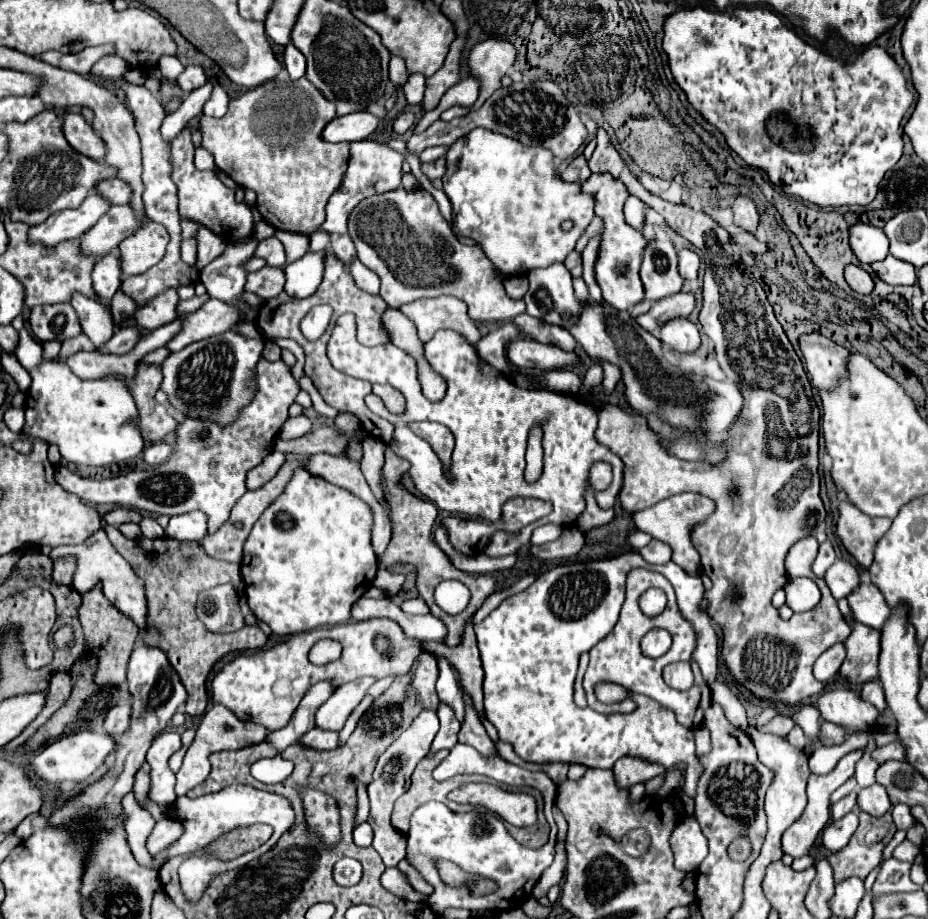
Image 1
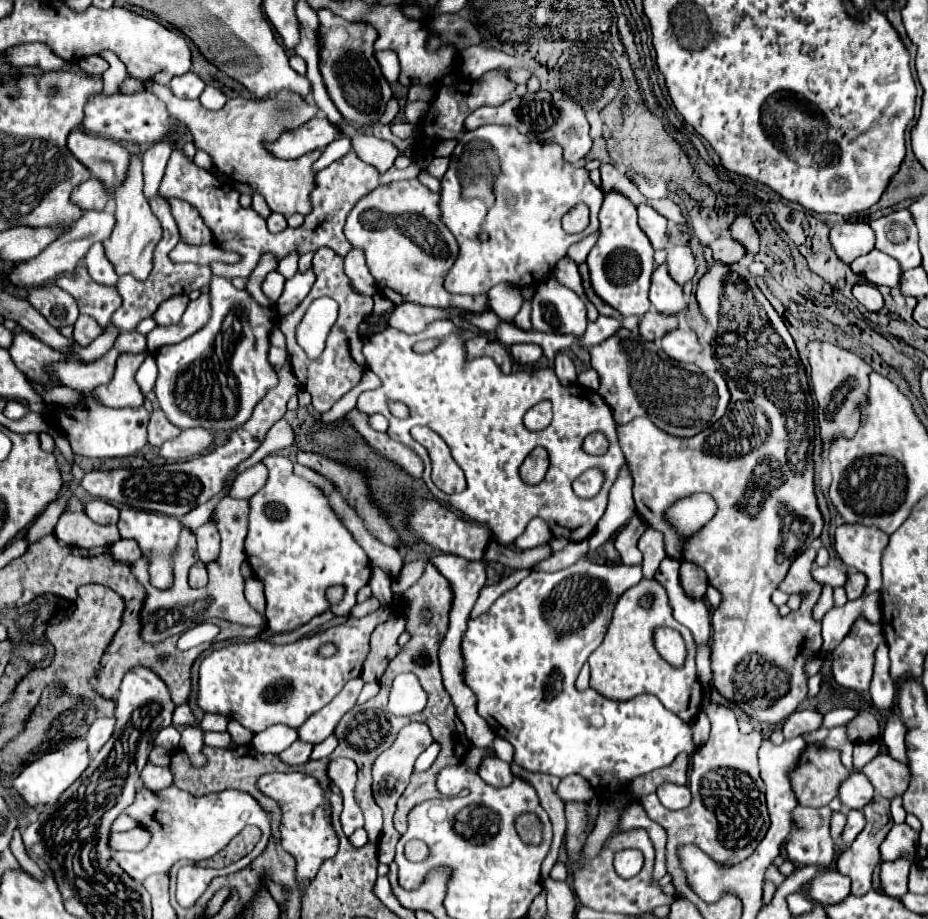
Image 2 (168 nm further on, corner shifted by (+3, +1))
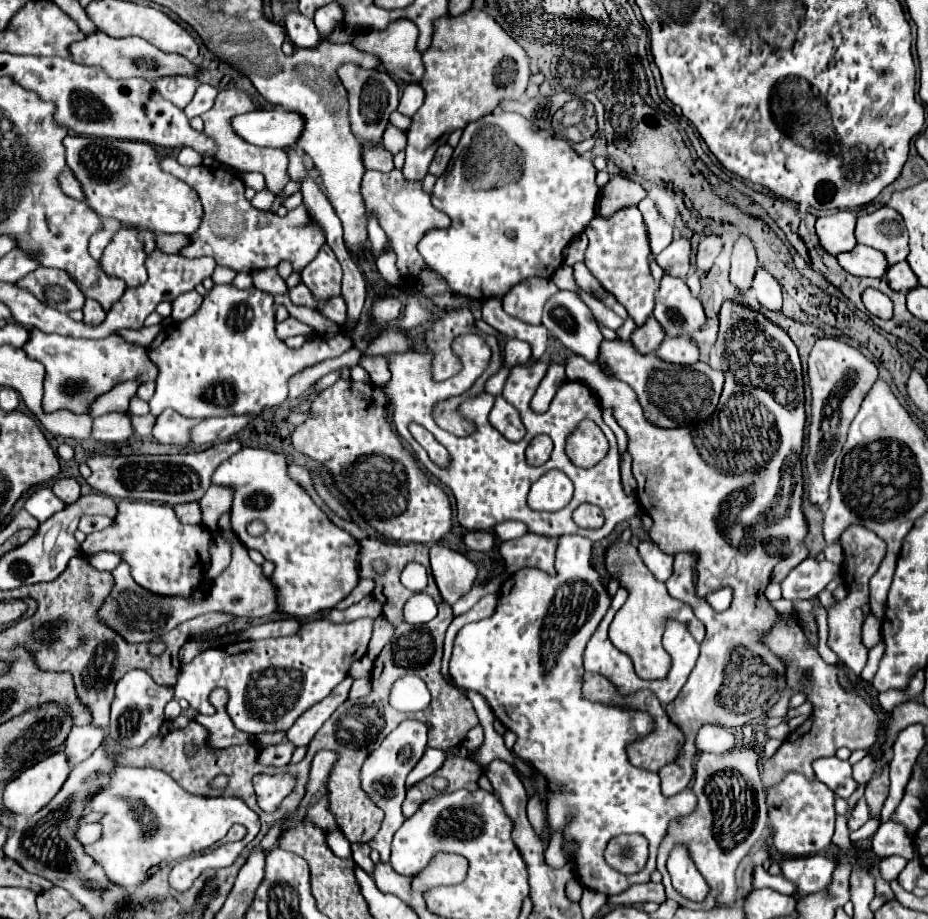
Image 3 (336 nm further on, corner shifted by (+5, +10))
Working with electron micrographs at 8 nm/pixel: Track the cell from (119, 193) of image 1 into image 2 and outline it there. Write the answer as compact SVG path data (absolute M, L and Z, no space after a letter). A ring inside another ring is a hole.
M91 177L91 179L87 179L85 183L81 183L81 185L73 191L71 199L73 199L73 203L77 203L83 211L87 211L87 209L103 211L105 205L113 199L113 195L111 195L111 191L109 191L99 179Z

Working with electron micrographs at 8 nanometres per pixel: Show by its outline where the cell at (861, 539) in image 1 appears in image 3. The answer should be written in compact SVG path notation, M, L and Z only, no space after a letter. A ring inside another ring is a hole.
M851 526L845 530L845 534L841 538L841 546L845 550L845 562L841 566L841 576L843 576L845 586L847 586L847 596L839 604L829 608L827 646L843 660L843 664L851 672L861 674L861 670L867 662L867 648L861 642L861 626L869 614L869 590L867 590L867 586L869 586L869 578L879 570L879 564L885 558L887 544L875 532L863 530L861 526Z

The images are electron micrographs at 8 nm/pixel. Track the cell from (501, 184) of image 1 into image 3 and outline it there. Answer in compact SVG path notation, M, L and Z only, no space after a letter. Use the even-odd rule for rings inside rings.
M497 112L497 114L487 114L483 118L479 118L479 122L471 122L461 136L459 146L455 148L455 158L451 162L451 166L447 168L447 172L443 176L437 178L433 194L431 194L431 202L437 210L445 212L451 218L451 226L447 230L431 230L429 234L425 234L421 238L421 242L417 244L421 256L425 258L425 262L437 270L449 284L449 290L457 296L465 296L465 298L473 298L473 300L489 300L489 298L503 298L515 284L527 280L527 278L551 278L555 274L555 270L563 264L563 250L567 248L567 244L579 236L589 222L595 218L595 210L597 210L597 200L599 200L599 186L595 182L597 170L593 166L591 160L579 156L571 144L563 138L555 138L553 134L549 134L547 130L537 128L531 120L525 120L519 114L511 114L511 112Z

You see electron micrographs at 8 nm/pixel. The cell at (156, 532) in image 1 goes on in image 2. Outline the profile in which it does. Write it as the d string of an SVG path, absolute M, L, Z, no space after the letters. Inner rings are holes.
M123 509L121 511L121 519L117 523L119 533L123 539L135 539L141 547L141 551L145 555L151 555L151 583L159 589L167 589L173 583L173 571L171 571L171 563L169 563L169 553L175 549L177 545L177 537L181 531L181 525L177 519L169 519L167 515L157 515L157 513L149 513L149 511L137 511L137 509Z

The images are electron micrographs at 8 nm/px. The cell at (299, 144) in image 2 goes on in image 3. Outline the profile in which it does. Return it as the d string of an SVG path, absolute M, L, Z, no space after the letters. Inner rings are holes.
M283 108L253 110L231 118L231 128L245 142L255 146L285 148L293 146L303 130L303 118Z

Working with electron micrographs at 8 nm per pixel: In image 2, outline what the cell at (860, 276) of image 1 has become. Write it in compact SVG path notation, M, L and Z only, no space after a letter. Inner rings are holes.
M857 283L857 285L853 287L853 297L855 297L863 307L867 307L869 311L877 311L877 309L881 309L881 305L883 305L881 293L879 293L877 287L871 285L871 283Z

